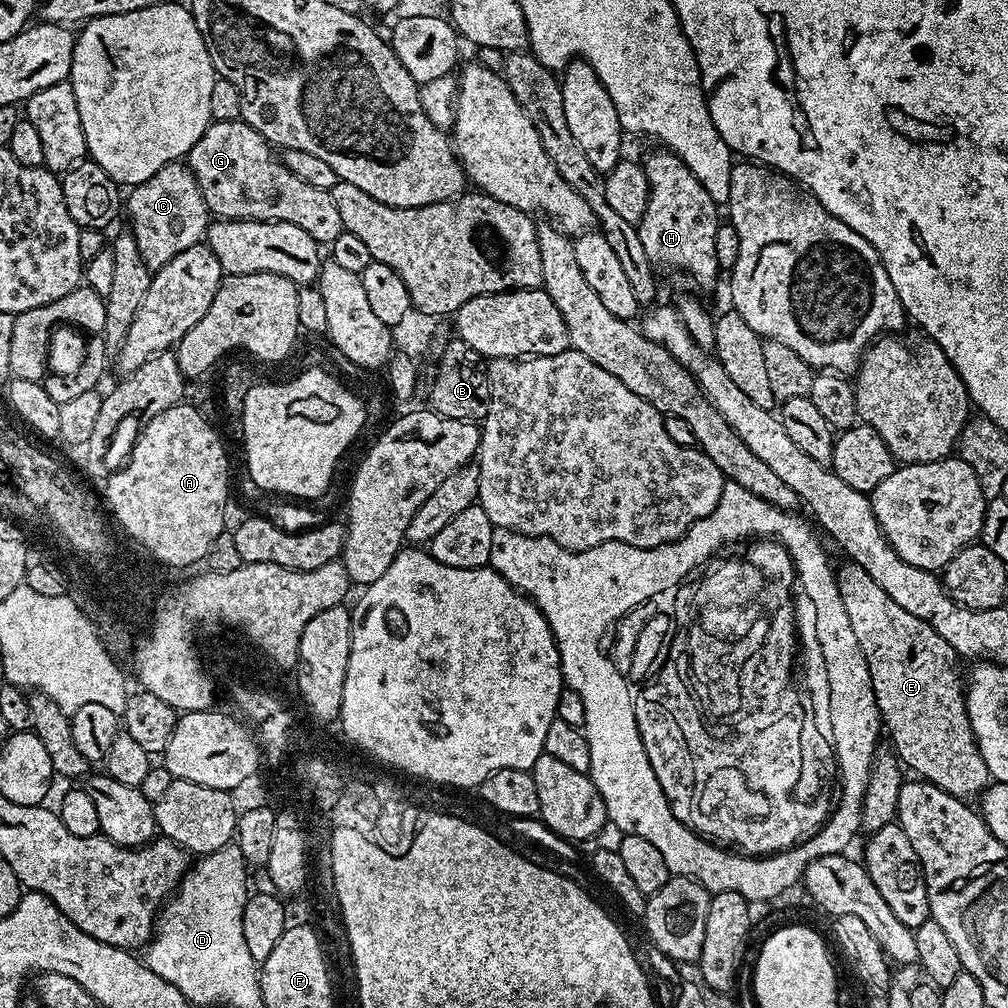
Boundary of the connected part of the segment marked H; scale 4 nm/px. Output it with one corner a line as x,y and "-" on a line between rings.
656,150
642,160
650,186
650,202
642,214
638,229
643,249
657,269
673,268
685,272
700,288
708,288
721,271
714,254
714,238
722,217
716,213
718,202
706,194
706,186
674,153

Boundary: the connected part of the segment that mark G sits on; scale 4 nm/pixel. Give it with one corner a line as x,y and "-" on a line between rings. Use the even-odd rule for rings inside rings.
213,120
202,138
194,142
187,154
186,163
194,174
202,190
202,198
213,217
222,220
290,222
294,226
302,226
302,230
306,230
306,234
310,234
310,238
314,238
321,246
332,245
334,238
345,232
342,214
338,214
338,206
334,206
331,191
310,186
310,182
298,178
298,174
284,165
283,159
277,155
266,137
258,134
258,130
254,130
254,126
250,126
245,120

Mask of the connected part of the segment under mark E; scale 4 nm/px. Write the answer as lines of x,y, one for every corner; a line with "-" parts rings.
851,562
839,565
836,568
836,585
846,618
850,618
850,630
854,630
858,650
862,650
862,658
866,658
866,666
870,670
870,682
887,739
888,736
892,739
891,747
901,765
909,773
946,790
952,796
979,797
988,787
990,777
970,726
966,684
963,679
960,681
960,672
956,669
958,653
949,646
946,638
922,622
922,618
914,618
914,614
902,610
902,606
898,606
898,602
894,602
894,598
890,598
890,594
886,594
886,590
882,590
882,586
878,586
878,582
862,570
862,566

